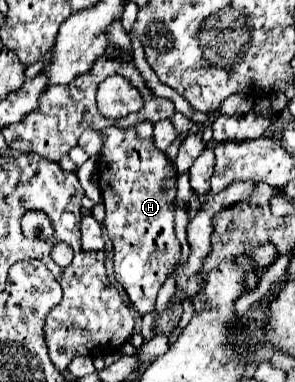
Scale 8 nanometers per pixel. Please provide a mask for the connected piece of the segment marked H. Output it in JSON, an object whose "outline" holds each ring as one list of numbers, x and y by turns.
{"outline":[[143,120,125,130,109,126,101,132,105,144,99,154,97,184,105,204,105,230,113,242,113,272,135,310,145,316,155,310,157,292,181,256,173,228,177,172,153,144,153,122]]}

